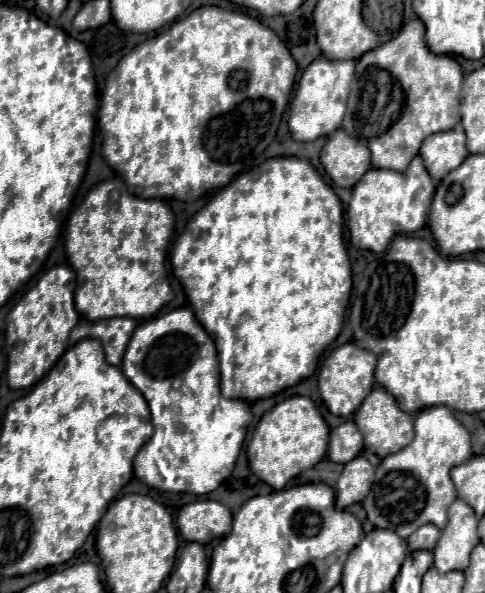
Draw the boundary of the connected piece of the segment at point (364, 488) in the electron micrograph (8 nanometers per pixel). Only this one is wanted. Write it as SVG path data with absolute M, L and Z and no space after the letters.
M357 456L349 464L345 464L337 482L337 508L343 510L351 504L363 502L371 490L373 480L375 466L367 458Z

